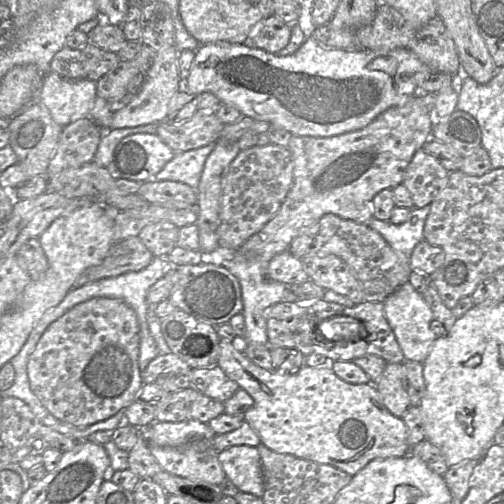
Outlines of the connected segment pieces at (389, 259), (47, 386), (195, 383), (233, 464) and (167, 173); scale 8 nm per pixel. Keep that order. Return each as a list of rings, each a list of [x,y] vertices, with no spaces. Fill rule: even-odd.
[[[325,214],[314,225],[297,235],[288,248],[296,258],[334,255],[346,263],[361,284],[364,302],[383,302],[400,286],[407,283],[413,270],[409,257],[401,254],[366,223],[356,223],[335,214]]]
[[[93,298],[77,304],[51,323],[31,353],[27,375],[32,392],[55,418],[75,426],[109,419],[137,401],[143,386],[139,369],[140,327],[135,311],[117,298]]]
[[[216,364],[206,368],[192,369],[191,387],[199,393],[224,403],[239,388]]]
[[[231,446],[218,452],[218,459],[226,477],[239,491],[253,494],[259,498],[263,496],[261,459],[256,447]]]
[[[215,143],[189,151],[175,152],[173,158],[154,176],[157,181],[181,182],[197,190],[207,157]]]

